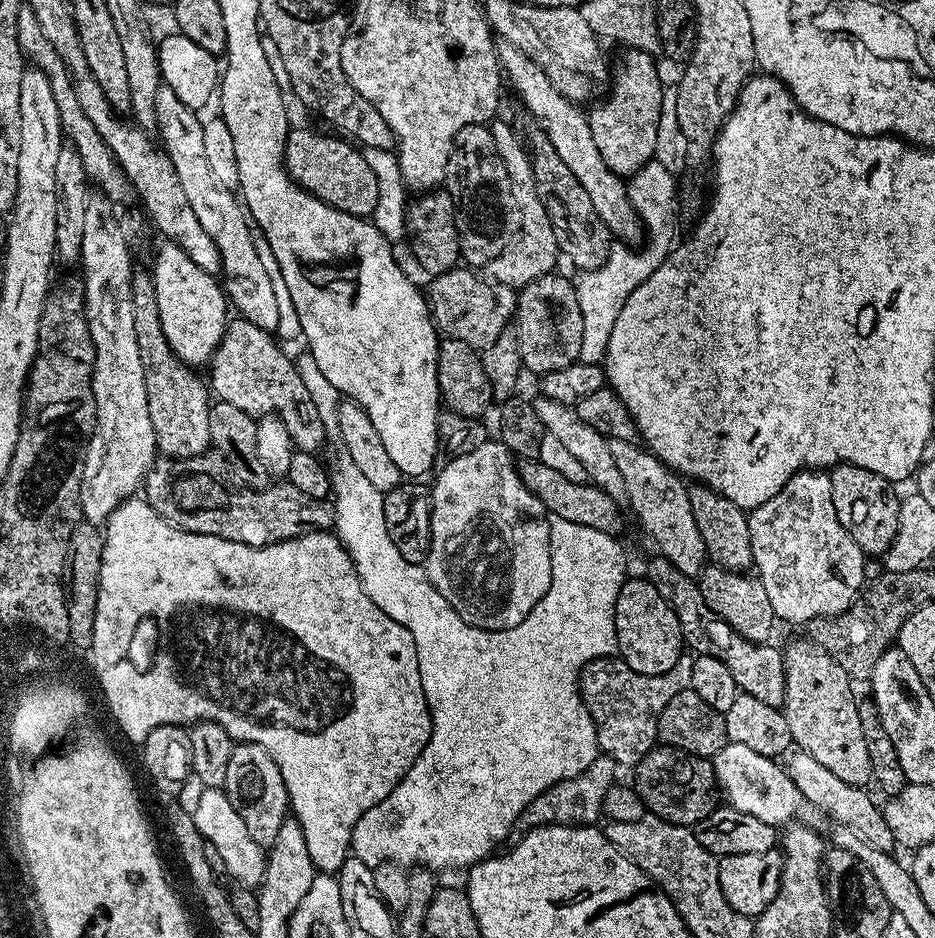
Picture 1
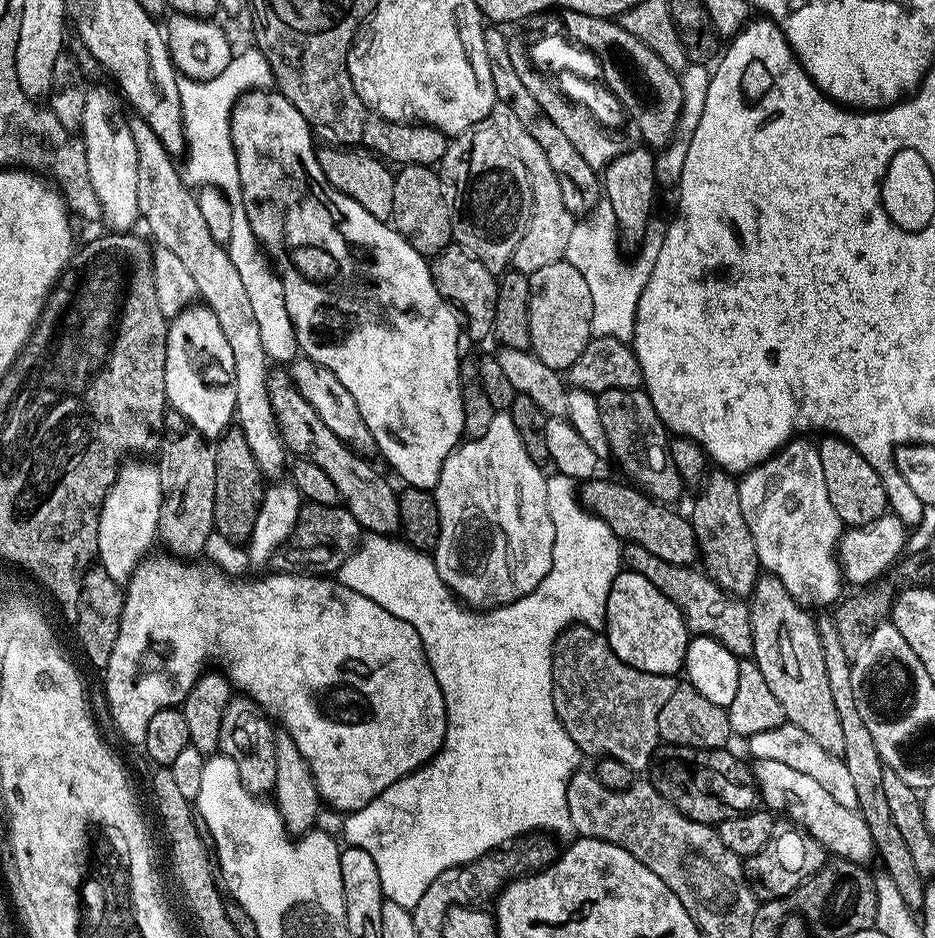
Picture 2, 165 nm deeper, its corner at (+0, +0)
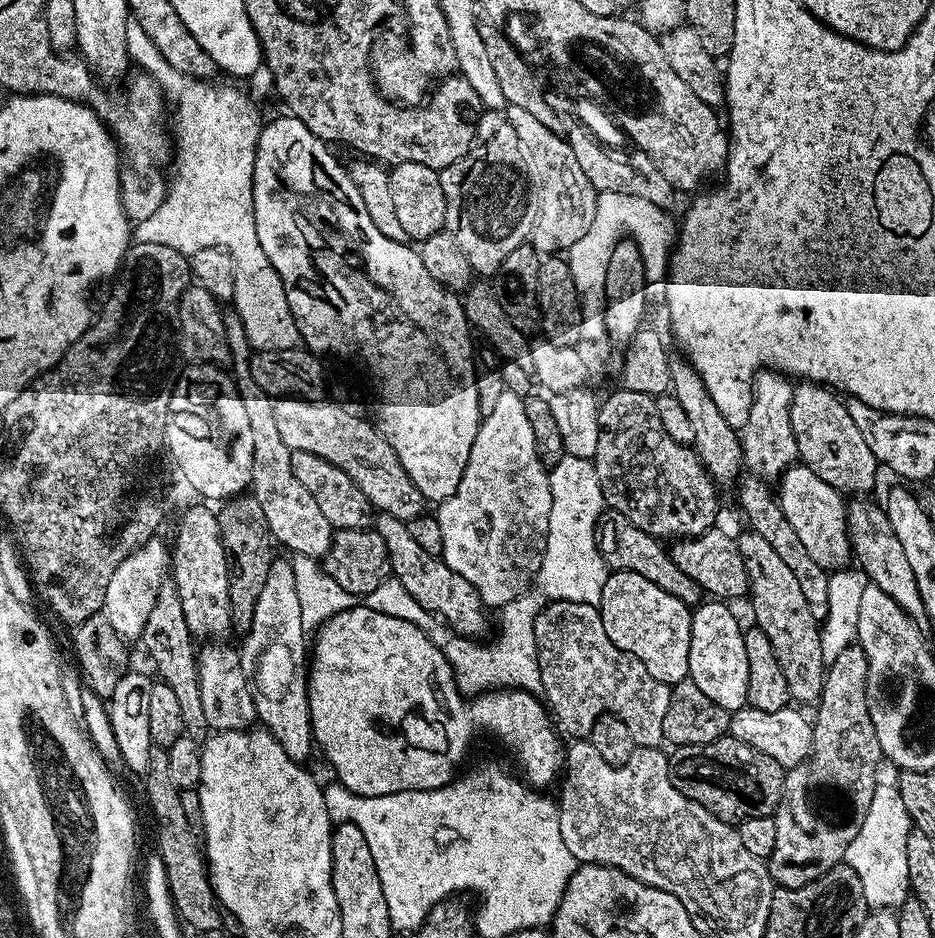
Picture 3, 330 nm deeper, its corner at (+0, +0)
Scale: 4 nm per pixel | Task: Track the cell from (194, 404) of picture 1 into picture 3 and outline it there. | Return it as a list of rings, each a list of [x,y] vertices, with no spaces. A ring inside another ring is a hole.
[[[166,582],[158,590],[154,610],[150,610],[150,618],[146,618],[143,644],[149,658],[156,663],[156,668],[160,671],[159,679],[168,684],[170,690],[174,690],[182,710],[182,722],[186,735],[203,741],[209,735],[210,729],[206,722],[206,713],[202,711],[202,690],[196,665],[198,648],[194,643],[192,632],[186,626],[186,618],[182,614],[182,598],[178,598],[178,590],[171,582]]]

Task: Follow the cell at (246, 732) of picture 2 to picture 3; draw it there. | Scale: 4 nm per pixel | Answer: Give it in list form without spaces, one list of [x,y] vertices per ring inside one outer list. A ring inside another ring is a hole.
[[[208,642],[199,649],[196,665],[200,675],[200,689],[202,690],[202,711],[206,713],[206,722],[209,729],[216,732],[242,732],[257,723],[256,707],[252,697],[252,688],[248,684],[246,674],[242,670],[240,653],[228,642]]]

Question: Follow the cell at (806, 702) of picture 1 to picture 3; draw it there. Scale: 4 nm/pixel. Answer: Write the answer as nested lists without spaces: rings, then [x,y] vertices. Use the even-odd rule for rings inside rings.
[[[745,530],[738,536],[738,543],[748,575],[748,596],[752,600],[755,627],[760,628],[762,634],[770,638],[770,646],[774,646],[774,658],[778,658],[778,666],[782,666],[789,697],[800,706],[815,705],[822,694],[826,671],[822,658],[820,624],[814,614],[810,614],[810,606],[801,593],[793,571],[778,558],[777,551],[762,535]]]

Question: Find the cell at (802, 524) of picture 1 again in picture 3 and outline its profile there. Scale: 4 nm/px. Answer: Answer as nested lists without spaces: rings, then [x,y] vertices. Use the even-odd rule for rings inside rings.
[[[760,369],[752,380],[752,405],[750,418],[746,418],[739,433],[743,463],[749,473],[761,478],[780,478],[798,460],[798,442],[794,438],[794,426],[790,426],[791,381],[772,369]]]

